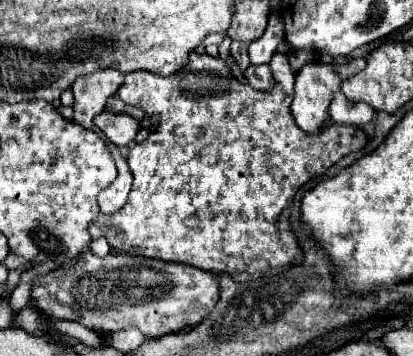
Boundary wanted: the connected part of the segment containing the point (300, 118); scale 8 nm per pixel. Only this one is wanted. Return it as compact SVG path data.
M354 58L342 64L320 64L320 62L308 62L304 64L298 72L296 72L296 84L294 84L294 100L290 104L290 112L296 120L296 124L306 130L308 134L318 132L320 126L324 126L328 122L328 106L330 106L330 98L336 90L340 90L342 80L346 80L348 76L354 76L356 72L360 72L366 66L364 58Z

